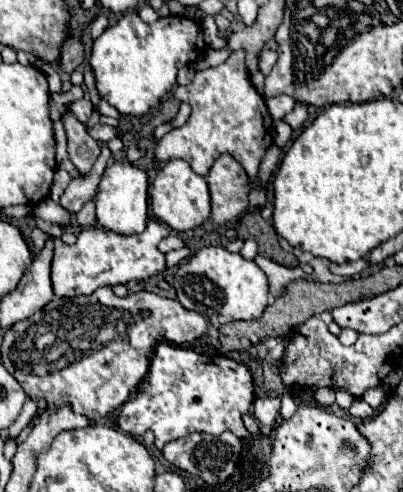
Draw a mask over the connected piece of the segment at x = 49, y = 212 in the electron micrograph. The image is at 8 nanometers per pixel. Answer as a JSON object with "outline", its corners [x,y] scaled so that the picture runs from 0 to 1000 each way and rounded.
{"outline":[[[102,407],[87,419],[87,439],[97,439],[102,447],[122,451],[122,455],[166,455],[171,451],[171,431],[156,427],[151,415],[136,415],[132,407]]]}

